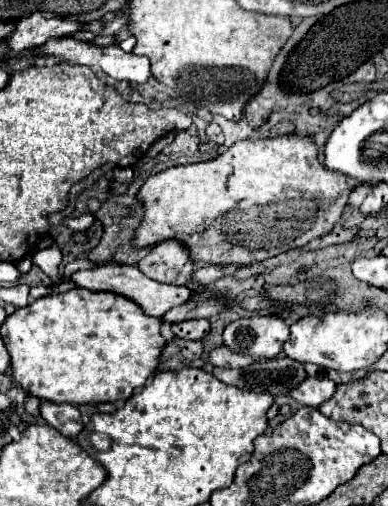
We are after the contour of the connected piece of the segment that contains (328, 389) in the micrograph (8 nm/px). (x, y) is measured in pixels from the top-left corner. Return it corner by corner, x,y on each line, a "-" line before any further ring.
307,376
297,388
289,390
289,396
305,406
311,406
311,408
319,408
321,402
329,400
335,392
335,382
329,380
329,378
311,378

